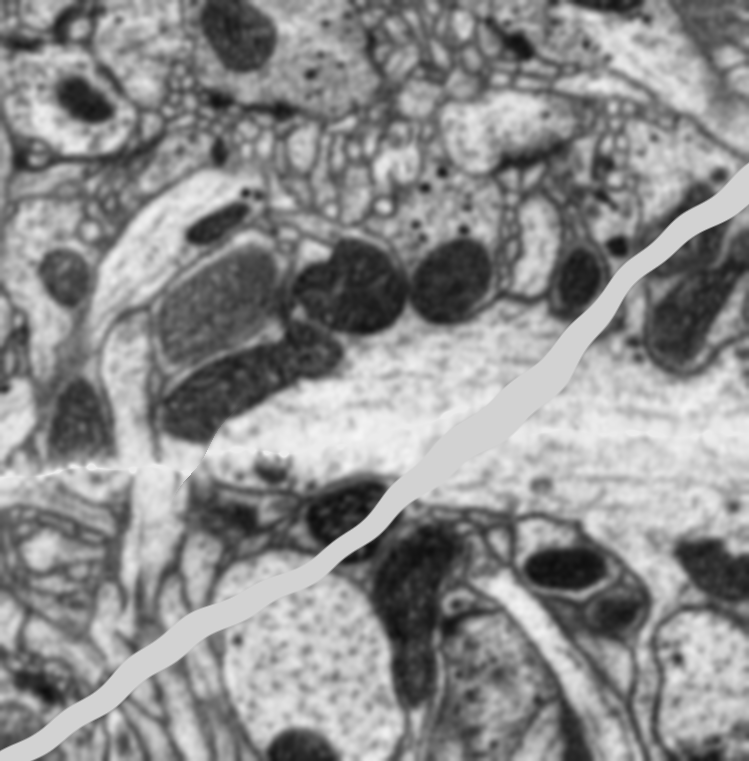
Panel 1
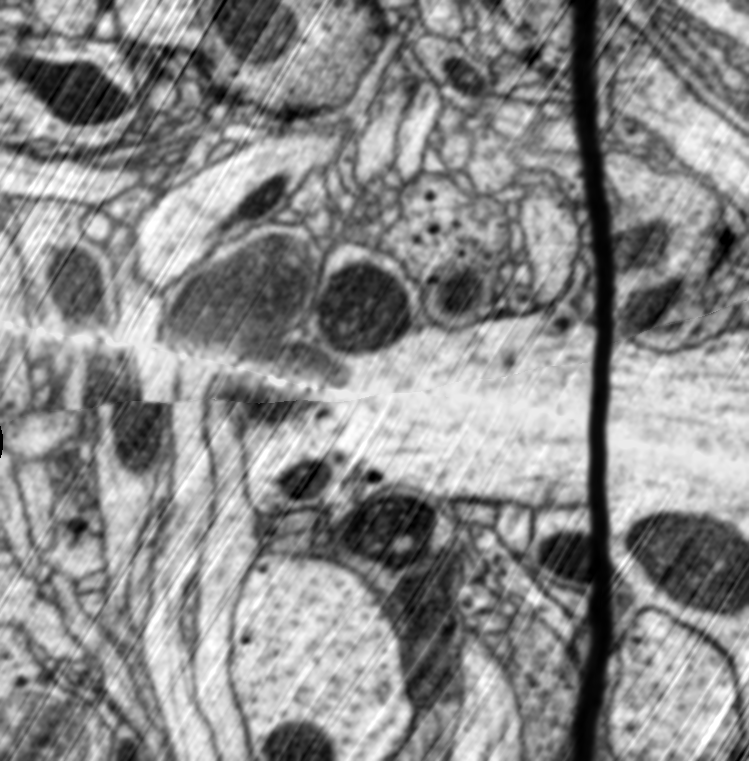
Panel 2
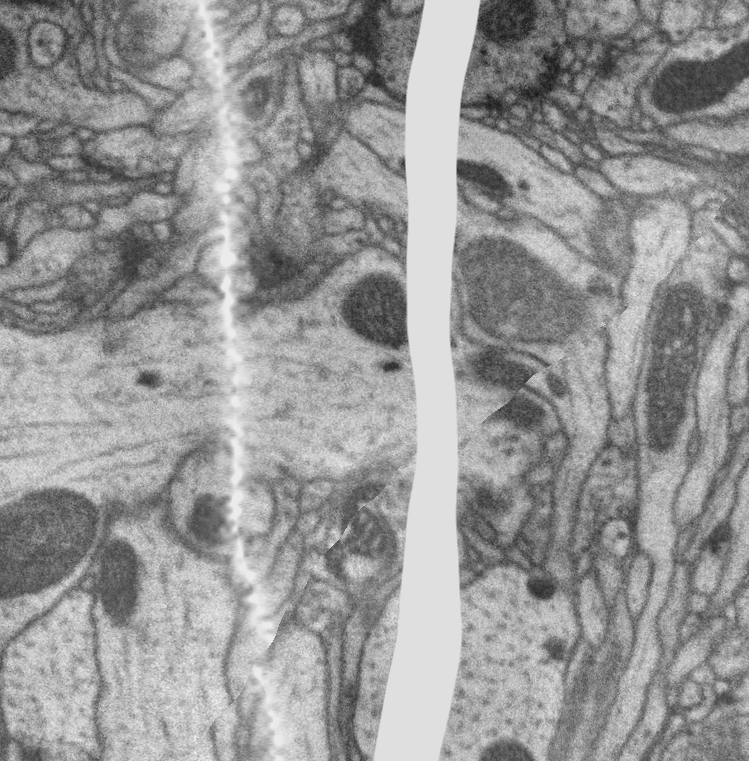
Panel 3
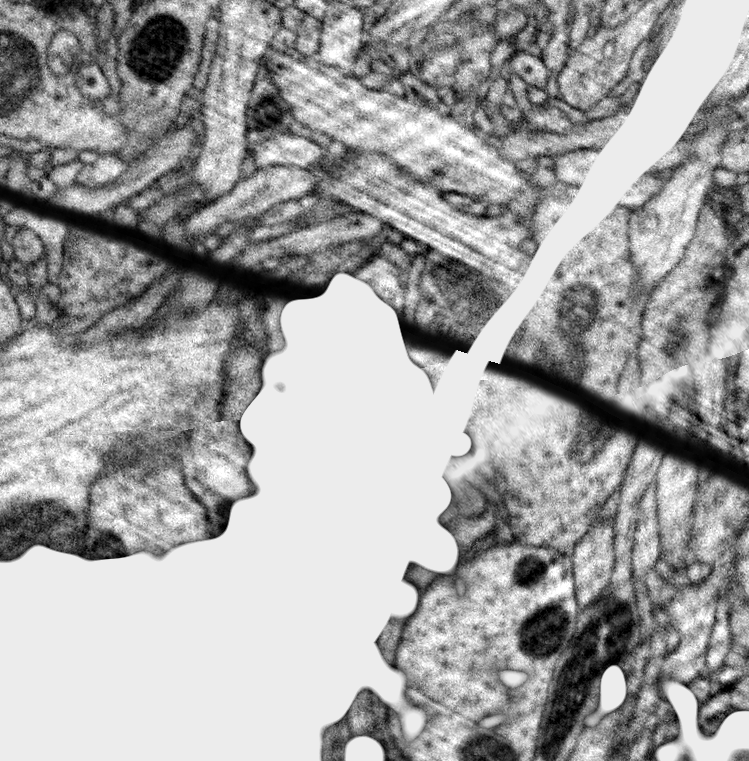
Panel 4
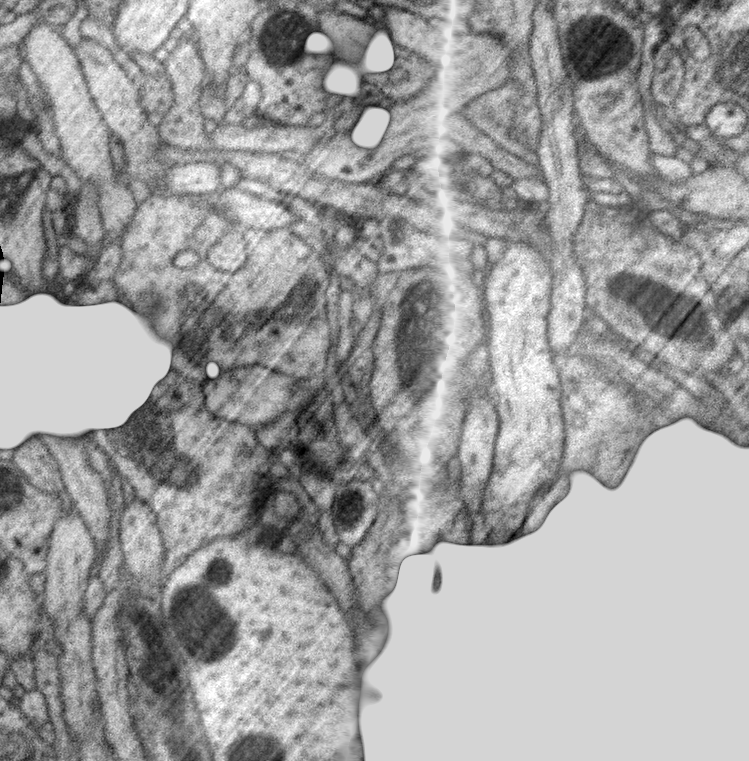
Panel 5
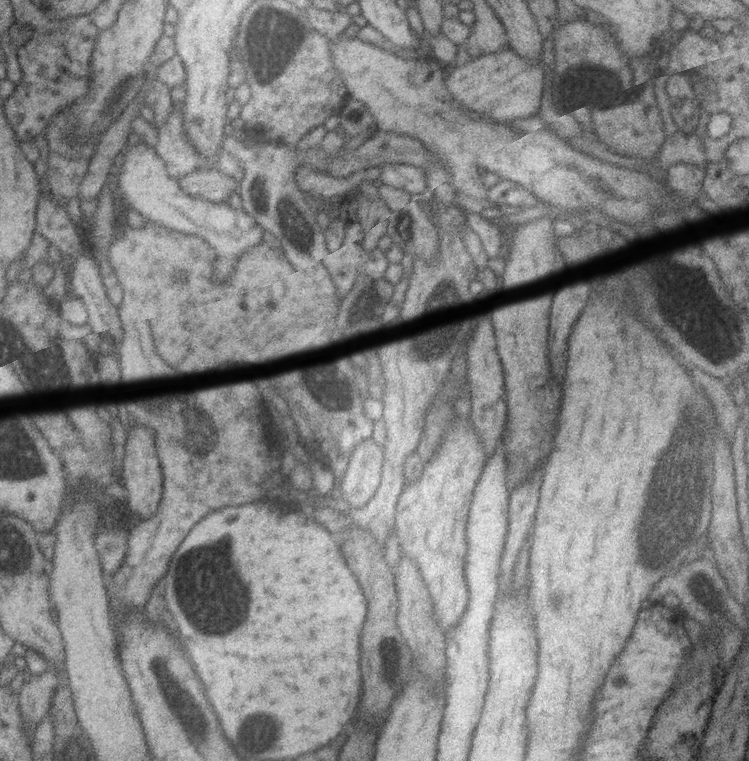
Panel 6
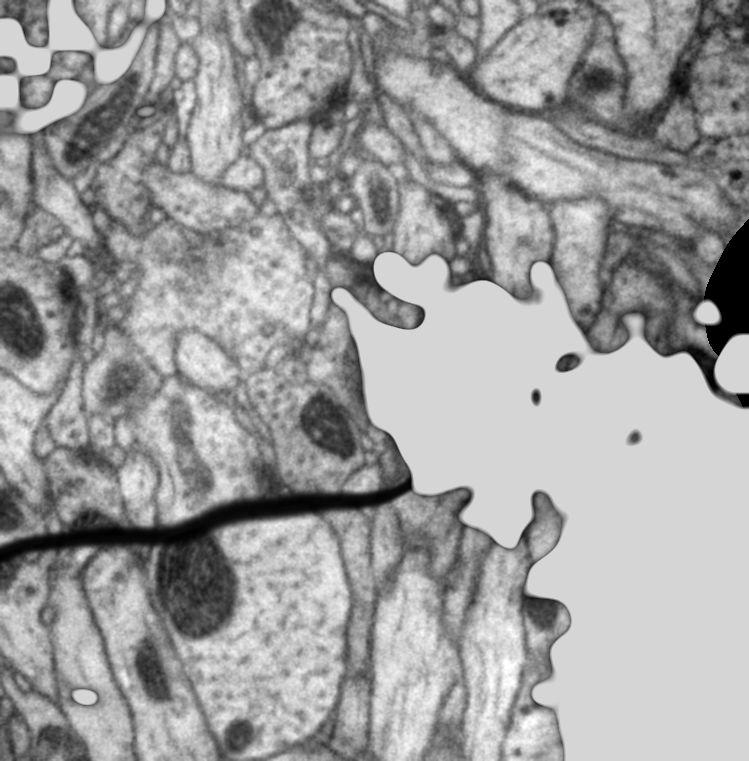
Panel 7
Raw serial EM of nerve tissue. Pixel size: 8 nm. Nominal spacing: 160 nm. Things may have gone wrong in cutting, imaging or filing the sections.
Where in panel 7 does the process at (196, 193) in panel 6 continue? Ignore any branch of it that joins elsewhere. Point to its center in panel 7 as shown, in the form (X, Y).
(243, 176)

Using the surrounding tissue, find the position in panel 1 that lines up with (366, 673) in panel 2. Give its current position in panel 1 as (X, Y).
(356, 671)

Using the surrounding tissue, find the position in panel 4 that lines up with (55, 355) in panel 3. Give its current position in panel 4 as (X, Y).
(89, 343)

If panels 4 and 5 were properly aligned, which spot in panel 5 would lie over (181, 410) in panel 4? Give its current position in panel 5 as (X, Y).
(592, 429)

